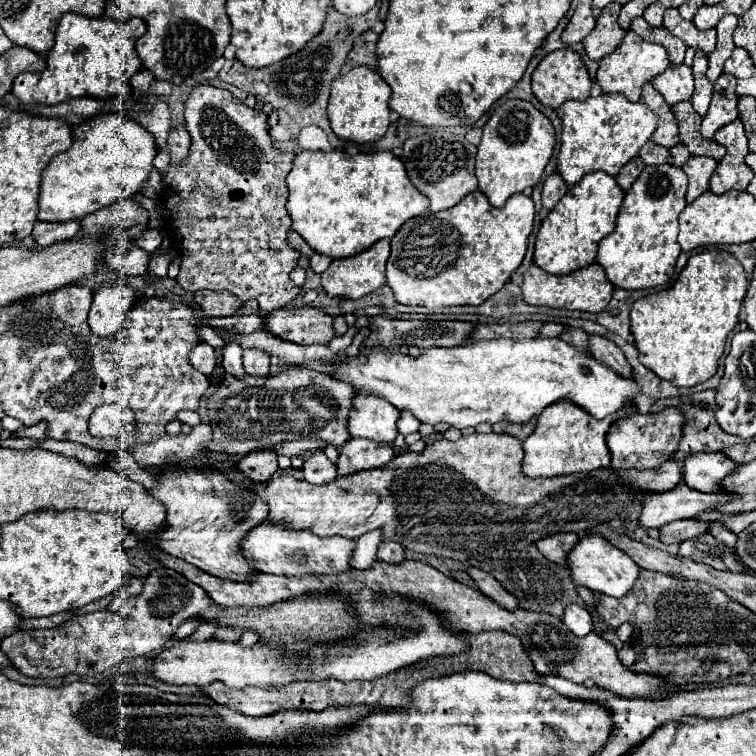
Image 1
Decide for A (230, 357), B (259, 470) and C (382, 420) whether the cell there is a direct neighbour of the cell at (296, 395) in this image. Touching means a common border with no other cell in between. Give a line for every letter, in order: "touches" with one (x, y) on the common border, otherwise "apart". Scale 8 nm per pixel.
A: touches (235, 375)
B: touches (252, 451)
C: touches (348, 416)

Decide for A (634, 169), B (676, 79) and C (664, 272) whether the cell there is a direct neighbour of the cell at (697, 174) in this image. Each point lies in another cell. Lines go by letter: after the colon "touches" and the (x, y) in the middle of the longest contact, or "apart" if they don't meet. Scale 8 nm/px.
A: apart
B: apart
C: touches (687, 184)

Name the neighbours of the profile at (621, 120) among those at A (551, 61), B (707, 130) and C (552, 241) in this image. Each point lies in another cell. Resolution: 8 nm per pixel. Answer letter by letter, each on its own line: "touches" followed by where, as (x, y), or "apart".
A: touches (575, 99)
B: apart
C: touches (589, 173)

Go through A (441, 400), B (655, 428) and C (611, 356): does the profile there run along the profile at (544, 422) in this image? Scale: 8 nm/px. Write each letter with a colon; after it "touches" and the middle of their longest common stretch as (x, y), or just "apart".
A: touches (583, 408)
B: touches (608, 432)
C: apart

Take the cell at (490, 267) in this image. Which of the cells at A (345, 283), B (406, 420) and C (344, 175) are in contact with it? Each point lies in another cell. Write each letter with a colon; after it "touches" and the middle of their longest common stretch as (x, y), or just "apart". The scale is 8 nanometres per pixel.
A: touches (386, 260)
B: apart
C: touches (407, 221)

